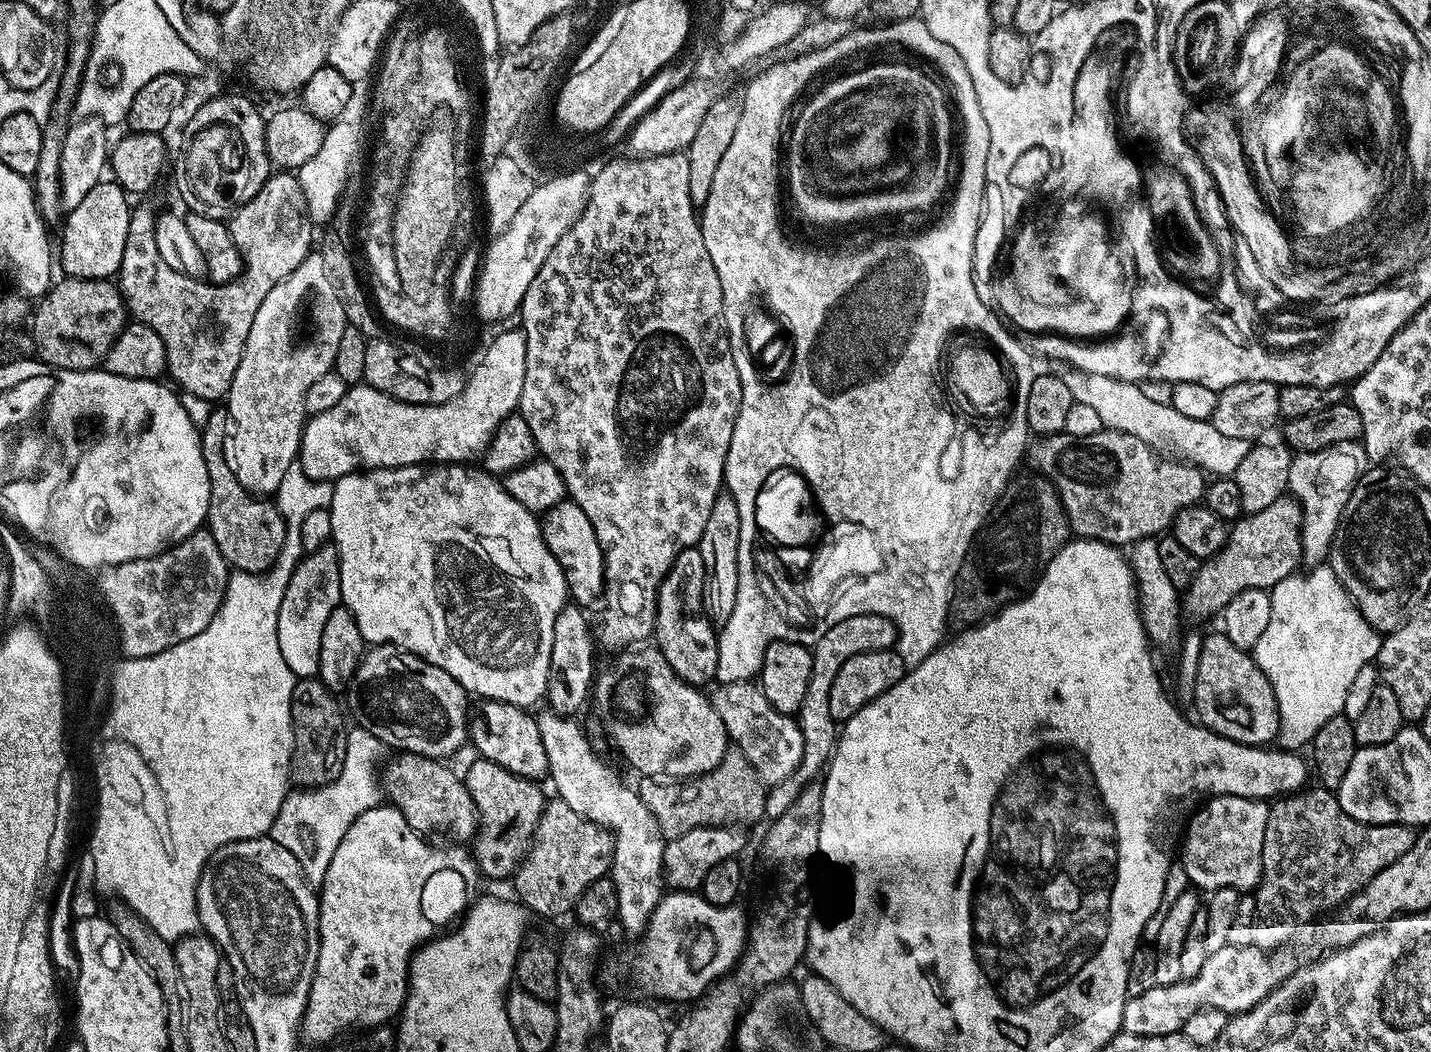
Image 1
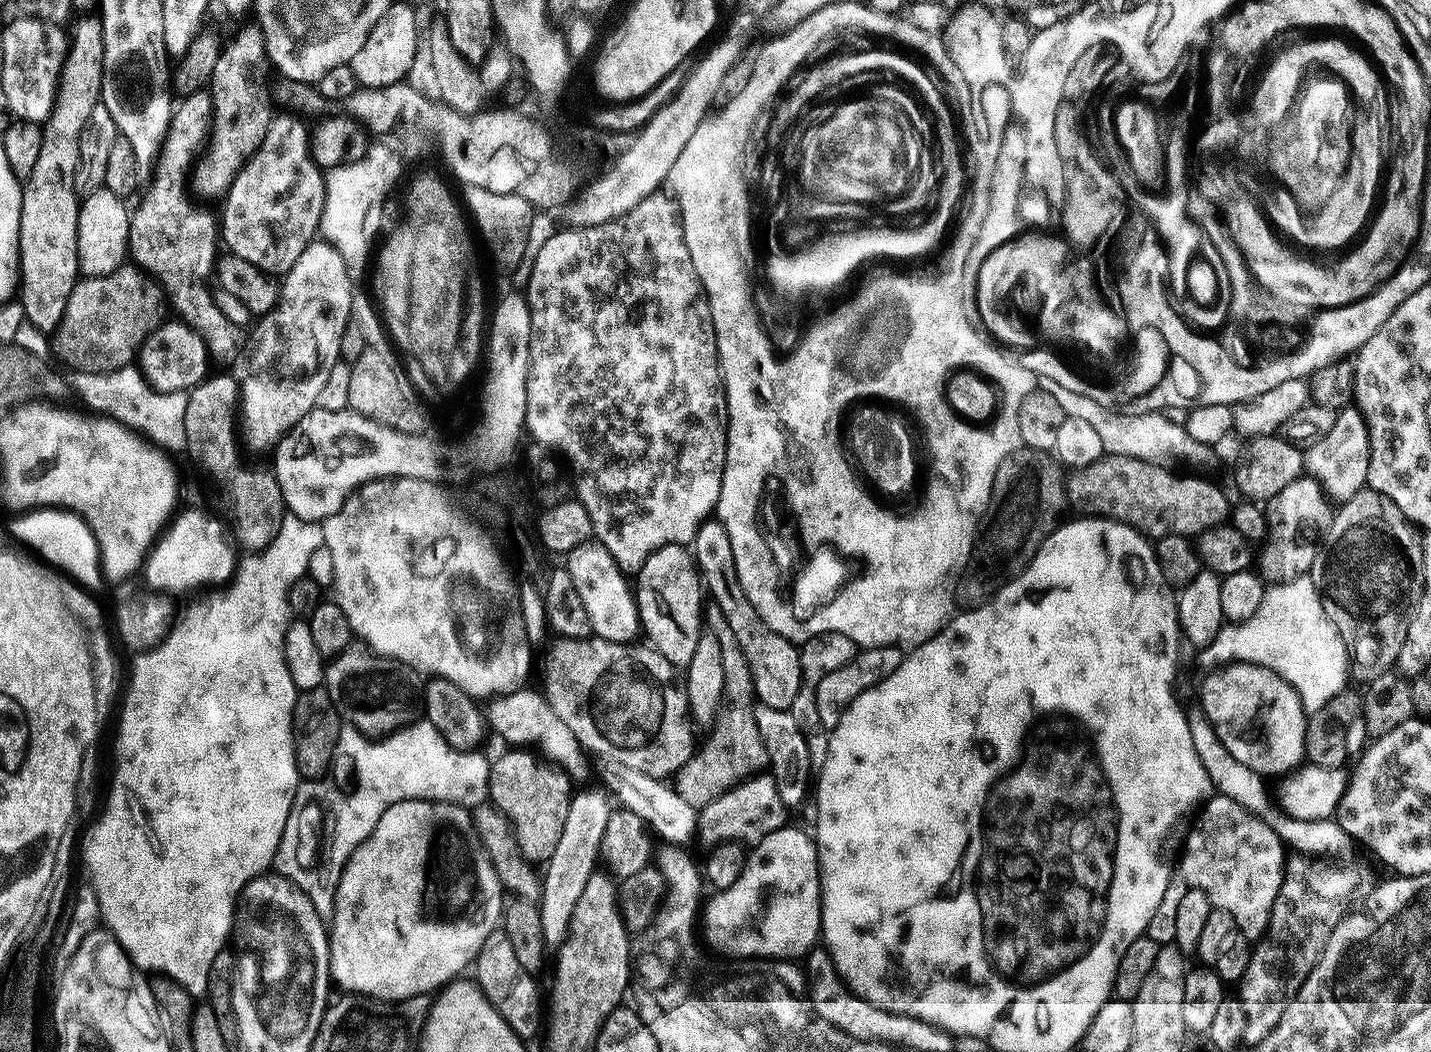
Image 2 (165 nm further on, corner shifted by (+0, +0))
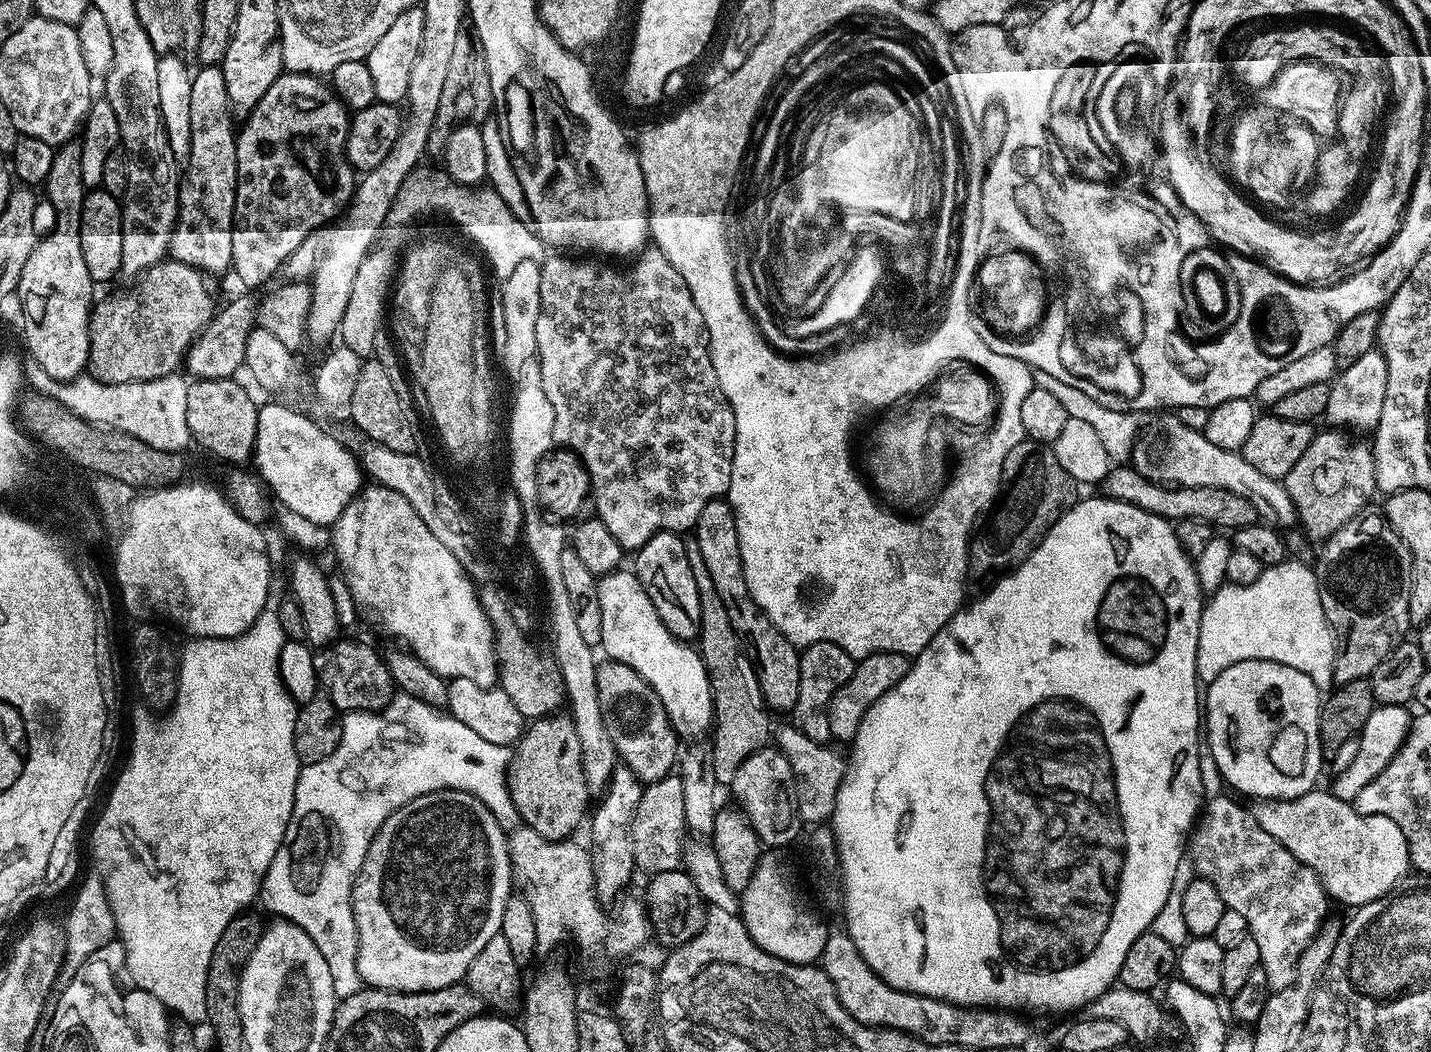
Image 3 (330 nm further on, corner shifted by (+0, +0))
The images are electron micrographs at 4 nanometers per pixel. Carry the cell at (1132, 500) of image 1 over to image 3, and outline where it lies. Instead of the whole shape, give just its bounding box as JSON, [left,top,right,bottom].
[1102,466,1258,530]

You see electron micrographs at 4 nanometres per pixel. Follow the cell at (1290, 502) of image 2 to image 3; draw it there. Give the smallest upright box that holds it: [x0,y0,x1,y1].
[1282,430,1377,542]

